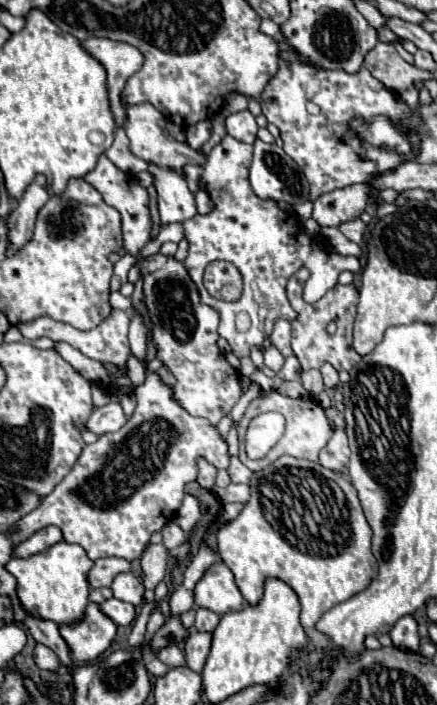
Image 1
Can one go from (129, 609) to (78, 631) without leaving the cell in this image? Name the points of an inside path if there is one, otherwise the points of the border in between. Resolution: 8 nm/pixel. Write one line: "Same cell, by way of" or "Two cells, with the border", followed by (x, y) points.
Two cells, with the border (100, 605), (101, 610), (115, 624), (118, 624), (120, 629)

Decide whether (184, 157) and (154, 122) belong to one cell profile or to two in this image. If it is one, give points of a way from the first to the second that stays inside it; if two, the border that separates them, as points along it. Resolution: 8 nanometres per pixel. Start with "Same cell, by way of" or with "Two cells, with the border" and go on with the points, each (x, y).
Same cell, by way of (182, 159), (160, 145)

